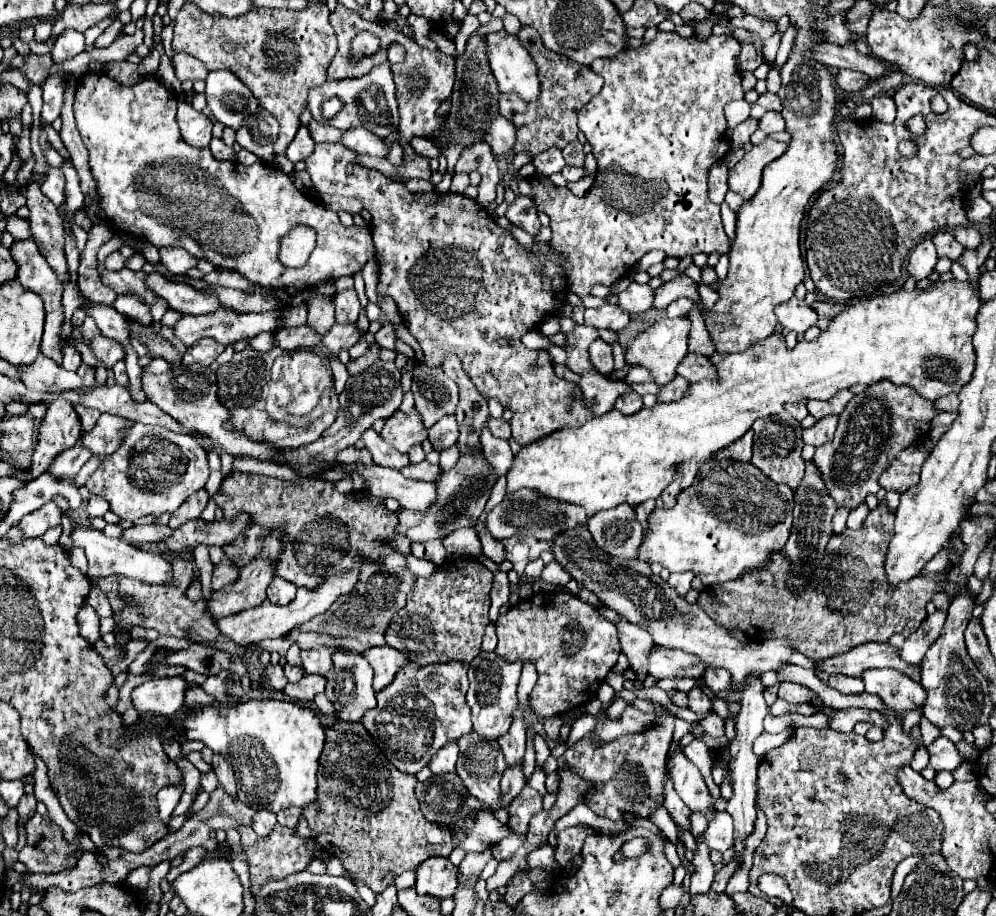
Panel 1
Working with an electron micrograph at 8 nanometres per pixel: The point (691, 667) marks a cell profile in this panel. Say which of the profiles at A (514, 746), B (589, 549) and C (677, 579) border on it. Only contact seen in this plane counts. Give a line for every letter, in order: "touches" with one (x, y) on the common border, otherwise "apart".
A: apart
B: touches (684, 652)
C: apart

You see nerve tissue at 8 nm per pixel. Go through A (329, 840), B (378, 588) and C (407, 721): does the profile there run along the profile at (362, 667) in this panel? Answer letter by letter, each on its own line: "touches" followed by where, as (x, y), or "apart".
A: touches (349, 721)
B: touches (349, 649)
C: touches (370, 708)

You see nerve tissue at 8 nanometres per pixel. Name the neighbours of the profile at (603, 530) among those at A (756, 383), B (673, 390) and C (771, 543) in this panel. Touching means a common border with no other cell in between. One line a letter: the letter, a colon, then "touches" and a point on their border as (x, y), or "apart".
A: touches (612, 507)
B: apart
C: touches (640, 543)

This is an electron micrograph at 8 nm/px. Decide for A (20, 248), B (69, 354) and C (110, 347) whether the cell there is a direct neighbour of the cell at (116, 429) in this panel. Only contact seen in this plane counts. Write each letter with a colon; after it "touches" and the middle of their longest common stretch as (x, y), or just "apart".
A: apart
B: apart
C: apart

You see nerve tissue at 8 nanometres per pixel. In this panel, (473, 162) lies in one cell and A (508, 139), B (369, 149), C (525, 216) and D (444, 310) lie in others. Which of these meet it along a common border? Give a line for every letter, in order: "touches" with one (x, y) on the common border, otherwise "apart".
A: touches (491, 149)
B: apart
C: apart
D: touches (480, 204)

